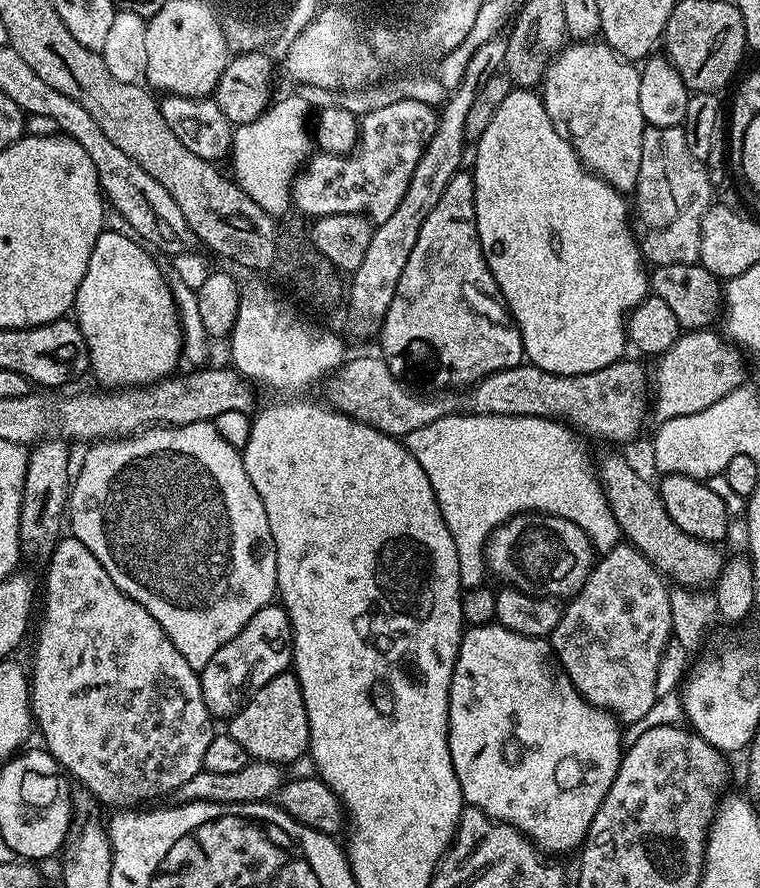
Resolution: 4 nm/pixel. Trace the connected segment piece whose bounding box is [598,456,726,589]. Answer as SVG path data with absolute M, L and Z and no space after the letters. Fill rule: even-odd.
M604 456L600 464L598 460L598 475L610 502L610 510L614 510L621 537L637 548L661 576L673 585L689 589L703 589L719 578L726 561L725 554L720 553L721 545L694 538L686 534L686 530L679 528L670 514L666 514L655 483L651 484L646 477L639 476L620 456Z

